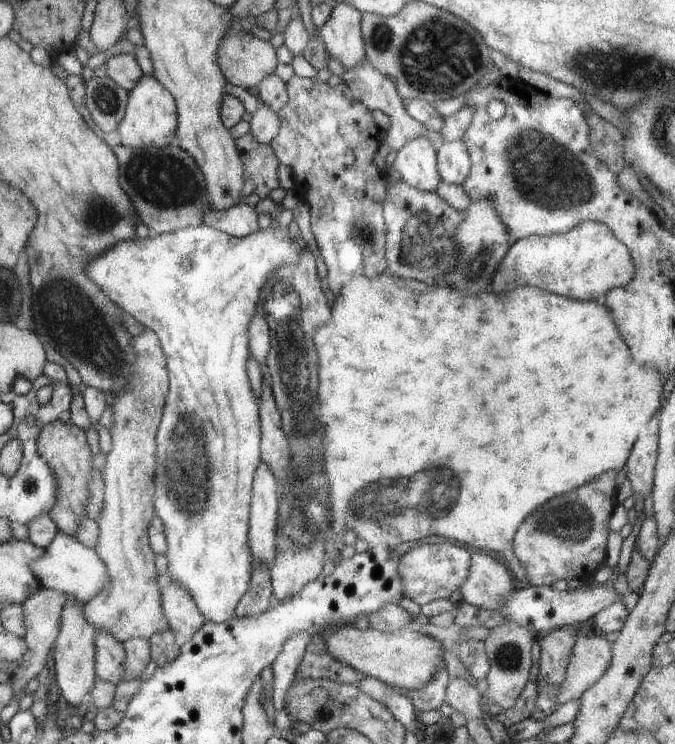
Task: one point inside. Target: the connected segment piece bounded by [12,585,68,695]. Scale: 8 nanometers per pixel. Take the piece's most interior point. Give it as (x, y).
(44, 610)

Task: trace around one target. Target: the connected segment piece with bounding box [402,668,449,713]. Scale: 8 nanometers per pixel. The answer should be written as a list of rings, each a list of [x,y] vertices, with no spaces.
[[[442,668],[424,688],[414,691],[403,690],[402,693],[412,702],[418,713],[424,712],[424,710],[438,710],[440,705],[445,702],[448,682],[448,671],[446,668]]]

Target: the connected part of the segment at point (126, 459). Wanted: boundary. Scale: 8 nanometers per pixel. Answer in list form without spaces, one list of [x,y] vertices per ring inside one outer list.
[[[148,328],[148,330],[144,330],[144,334],[142,336],[138,336],[136,338],[136,342],[134,342],[134,348],[136,348],[136,356],[138,356],[138,376],[136,378],[132,378],[128,384],[126,384],[126,388],[118,394],[118,400],[114,402],[114,400],[110,400],[109,405],[112,407],[114,411],[114,428],[112,428],[112,450],[106,454],[106,468],[102,470],[103,479],[105,481],[105,501],[104,508],[102,508],[102,512],[98,516],[98,524],[100,525],[100,542],[98,542],[98,546],[96,548],[96,552],[100,554],[100,558],[104,560],[104,564],[106,564],[106,568],[110,570],[110,574],[108,574],[108,578],[110,578],[110,582],[106,584],[106,588],[104,590],[100,590],[100,594],[96,594],[94,596],[94,600],[90,600],[87,605],[85,605],[86,610],[86,618],[90,620],[90,622],[94,622],[94,626],[98,628],[101,632],[110,632],[110,634],[114,634],[116,638],[118,638],[119,642],[126,642],[128,640],[132,640],[135,638],[147,638],[150,640],[154,634],[161,633],[165,636],[167,640],[168,634],[171,631],[170,629],[170,618],[169,615],[166,614],[165,610],[165,600],[162,596],[163,588],[160,587],[159,584],[159,573],[158,568],[156,568],[156,553],[154,552],[153,546],[151,545],[150,538],[150,526],[153,525],[153,522],[157,518],[157,492],[158,492],[158,454],[159,451],[159,442],[158,435],[159,430],[162,426],[162,418],[164,418],[164,406],[167,407],[166,402],[168,402],[168,394],[170,394],[170,373],[168,372],[169,362],[166,360],[166,354],[164,354],[164,350],[162,350],[162,342],[160,342],[160,338],[158,338],[158,334],[156,334],[156,330],[154,328]]]

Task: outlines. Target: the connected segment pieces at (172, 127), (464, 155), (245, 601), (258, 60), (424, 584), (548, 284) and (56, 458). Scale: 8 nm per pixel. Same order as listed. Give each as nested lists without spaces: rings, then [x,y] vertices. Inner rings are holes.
[[[146,74],[137,88],[131,92],[126,120],[118,131],[109,138],[114,143],[122,142],[126,146],[144,148],[150,146],[168,147],[177,140],[177,102],[172,91],[155,75]]]
[[[462,141],[445,142],[437,150],[441,182],[464,185],[473,170],[469,148]]]
[[[266,564],[253,566],[251,580],[246,594],[240,598],[236,606],[237,617],[252,617],[266,612],[274,599],[270,582],[270,569]]]
[[[240,26],[230,30],[228,36],[222,40],[220,52],[217,54],[220,60],[222,74],[225,75],[226,82],[233,86],[242,88],[257,87],[268,74],[275,72],[277,65],[276,50],[270,41],[261,40],[252,34],[245,33]]]
[[[442,542],[437,544],[416,544],[412,546],[406,556],[400,560],[400,569],[402,586],[405,587],[404,595],[413,600],[418,606],[424,606],[432,600],[449,600],[448,596],[452,590],[462,588],[466,578],[471,573],[472,554],[465,547]]]
[[[586,220],[568,233],[532,235],[512,242],[512,248],[496,276],[492,286],[496,294],[530,284],[566,298],[596,300],[598,296],[606,296],[610,290],[626,288],[634,280],[636,268],[629,248],[610,227]]]
[[[50,422],[46,424],[45,429],[42,430],[41,440],[38,442],[41,447],[41,453],[46,462],[54,467],[58,475],[58,505],[50,516],[54,522],[58,524],[60,530],[76,536],[80,530],[80,522],[85,518],[88,504],[90,504],[90,482],[92,482],[92,472],[94,472],[94,457],[90,444],[88,444],[88,434],[82,428],[79,428],[72,422]]]

